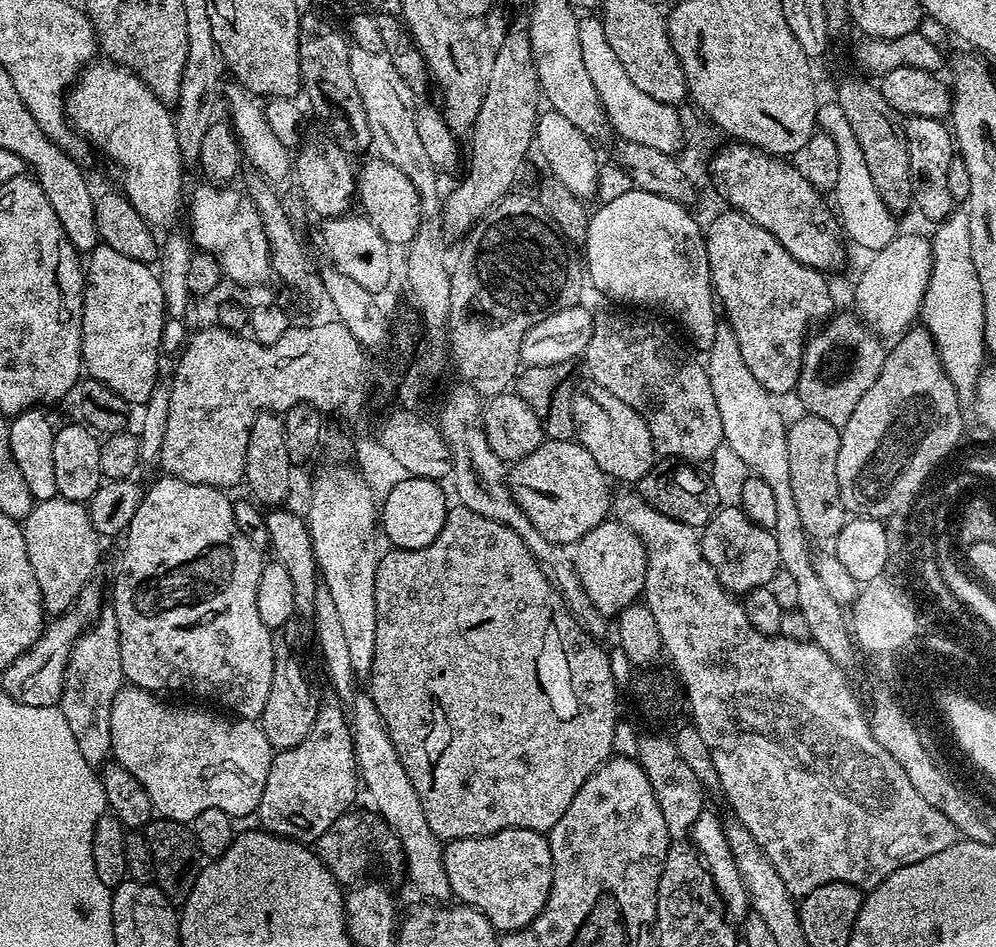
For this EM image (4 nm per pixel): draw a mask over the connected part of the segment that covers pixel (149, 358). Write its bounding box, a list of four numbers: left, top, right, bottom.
[82,244,166,406]

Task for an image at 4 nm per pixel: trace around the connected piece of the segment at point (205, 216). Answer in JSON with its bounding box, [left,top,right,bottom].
[191,186,271,284]

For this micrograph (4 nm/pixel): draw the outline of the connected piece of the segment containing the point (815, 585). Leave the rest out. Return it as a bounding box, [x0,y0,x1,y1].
[705,322,855,666]

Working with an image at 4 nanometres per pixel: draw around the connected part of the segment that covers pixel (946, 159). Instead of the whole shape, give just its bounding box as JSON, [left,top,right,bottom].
[902,116,954,222]

